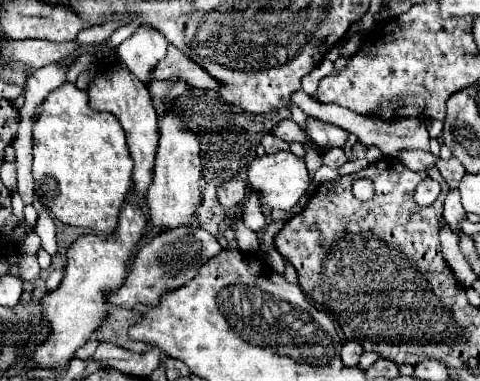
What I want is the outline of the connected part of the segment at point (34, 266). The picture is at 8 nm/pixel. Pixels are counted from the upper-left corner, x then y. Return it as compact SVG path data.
M23 255L19 261L19 277L27 283L33 283L33 281L39 281L39 275L41 275L41 267L37 263L37 257Z

